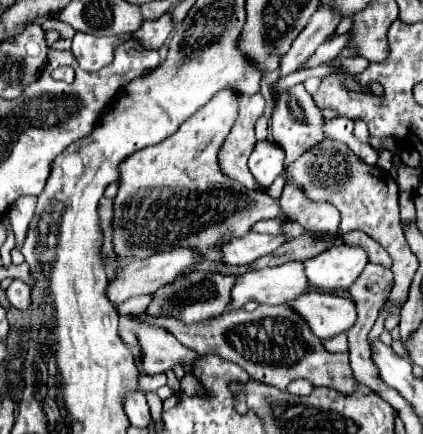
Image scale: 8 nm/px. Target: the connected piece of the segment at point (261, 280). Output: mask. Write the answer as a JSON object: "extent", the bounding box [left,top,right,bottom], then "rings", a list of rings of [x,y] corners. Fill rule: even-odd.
{"extent":[227,261,309,311],"rings":[[[299,261],[283,263],[271,269],[255,269],[237,275],[237,281],[231,289],[231,305],[227,311],[237,311],[249,301],[281,305],[283,301],[291,301],[291,297],[307,291],[307,287],[309,281],[303,277],[303,265]]]}

